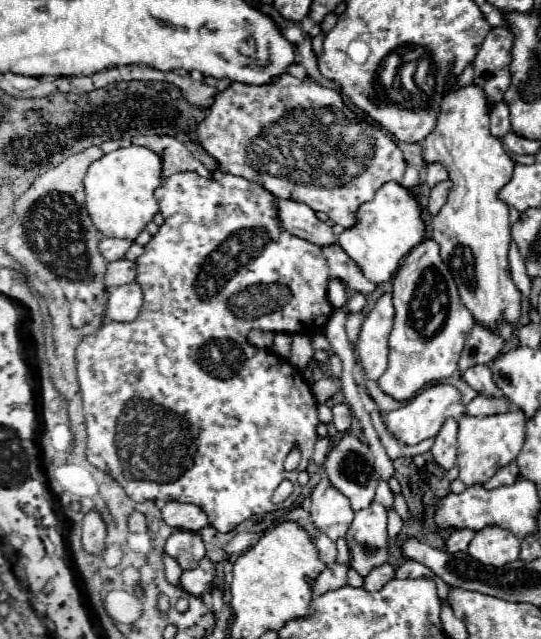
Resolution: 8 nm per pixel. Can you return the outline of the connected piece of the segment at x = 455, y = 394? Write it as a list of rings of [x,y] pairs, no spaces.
[[[447,383],[429,385],[421,393],[417,393],[413,399],[409,399],[407,403],[403,403],[399,409],[395,409],[395,411],[391,411],[391,413],[385,415],[387,429],[403,445],[417,445],[419,441],[425,441],[425,439],[435,437],[439,433],[441,425],[445,423],[445,409],[451,403],[457,403],[459,399],[461,399],[461,393],[453,385],[447,385]]]

